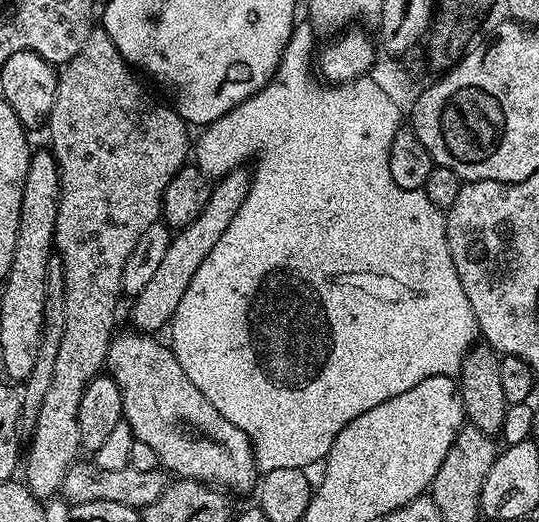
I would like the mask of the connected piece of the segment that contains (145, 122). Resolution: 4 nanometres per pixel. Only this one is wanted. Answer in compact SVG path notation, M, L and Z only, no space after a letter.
M102 27L92 28L81 51L58 70L58 75L53 111L46 128L51 129L49 148L59 164L61 179L53 249L63 264L65 327L61 348L53 362L53 383L45 391L41 411L30 430L31 446L25 449L25 484L40 499L48 499L62 490L65 475L80 456L81 427L77 415L81 395L85 395L89 382L104 372L107 363L107 348L117 329L115 308L121 298L119 284L125 259L129 259L141 235L149 231L154 221L160 220L165 187L169 187L169 179L188 164L193 149L192 138L187 138L187 122L180 119L170 104L163 102L162 105L147 94L146 87L135 78L136 70L127 64Z

